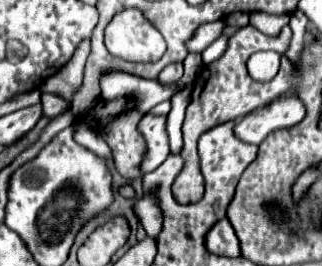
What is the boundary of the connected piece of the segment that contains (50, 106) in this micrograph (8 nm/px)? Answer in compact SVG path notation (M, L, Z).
M43 94L41 96L41 104L43 104L43 114L45 116L57 116L59 112L65 112L71 108L71 102L65 100L63 96L57 96L57 94Z

